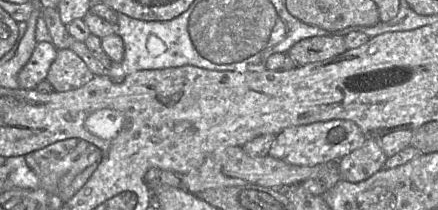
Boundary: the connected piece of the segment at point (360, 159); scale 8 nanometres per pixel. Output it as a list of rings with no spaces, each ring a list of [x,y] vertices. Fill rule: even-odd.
[[[366,137],[359,148],[339,160],[340,180],[351,183],[364,181],[383,169],[386,160],[379,138]]]

